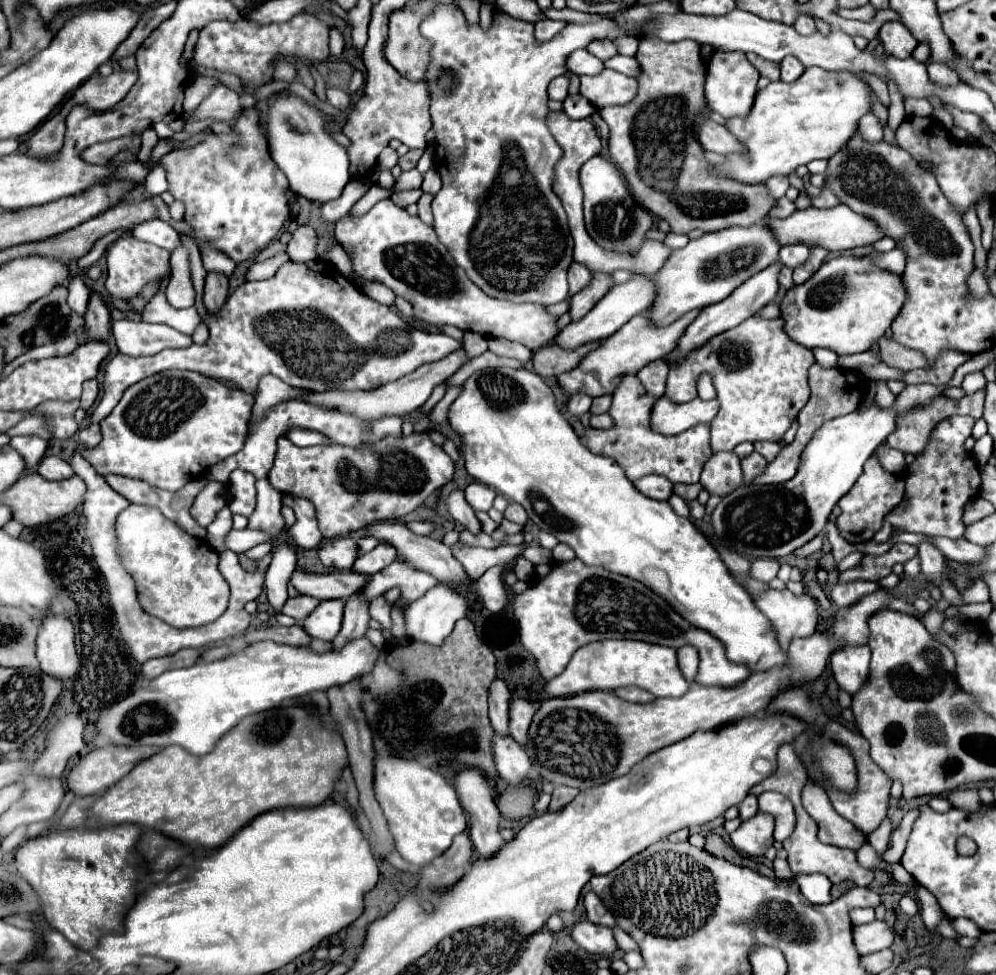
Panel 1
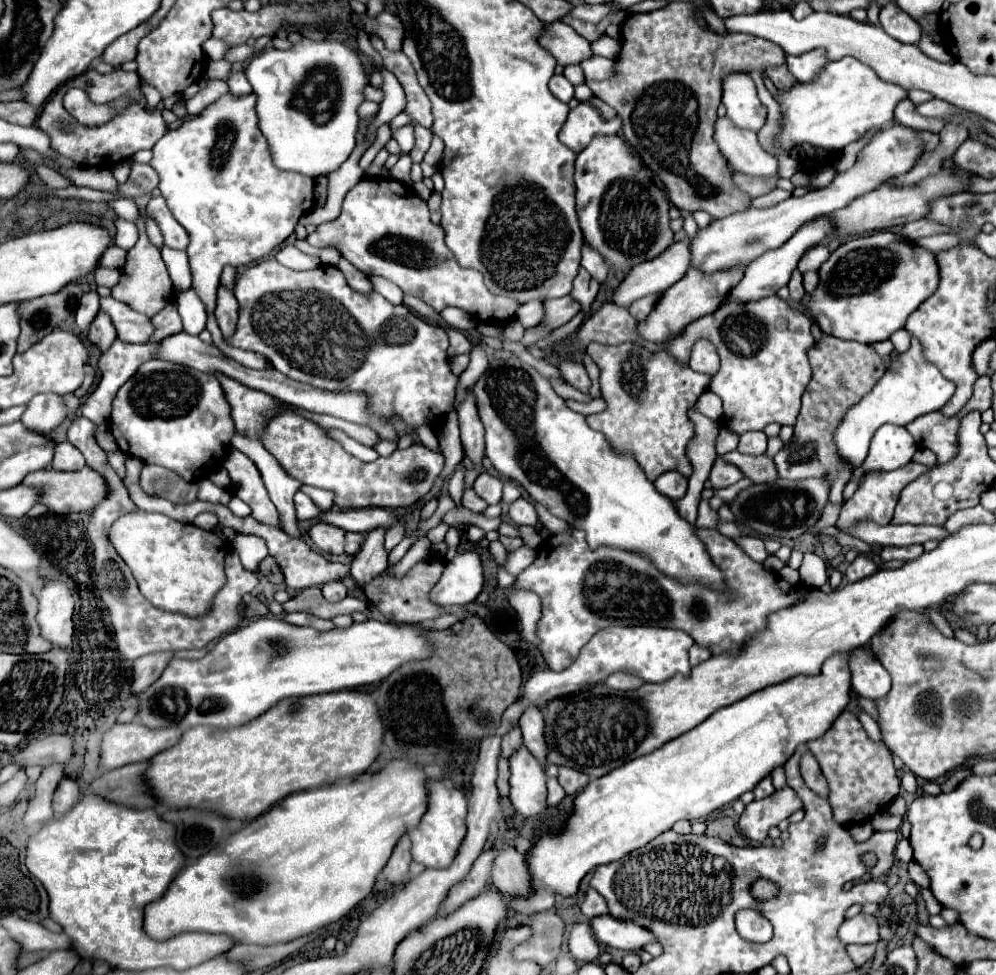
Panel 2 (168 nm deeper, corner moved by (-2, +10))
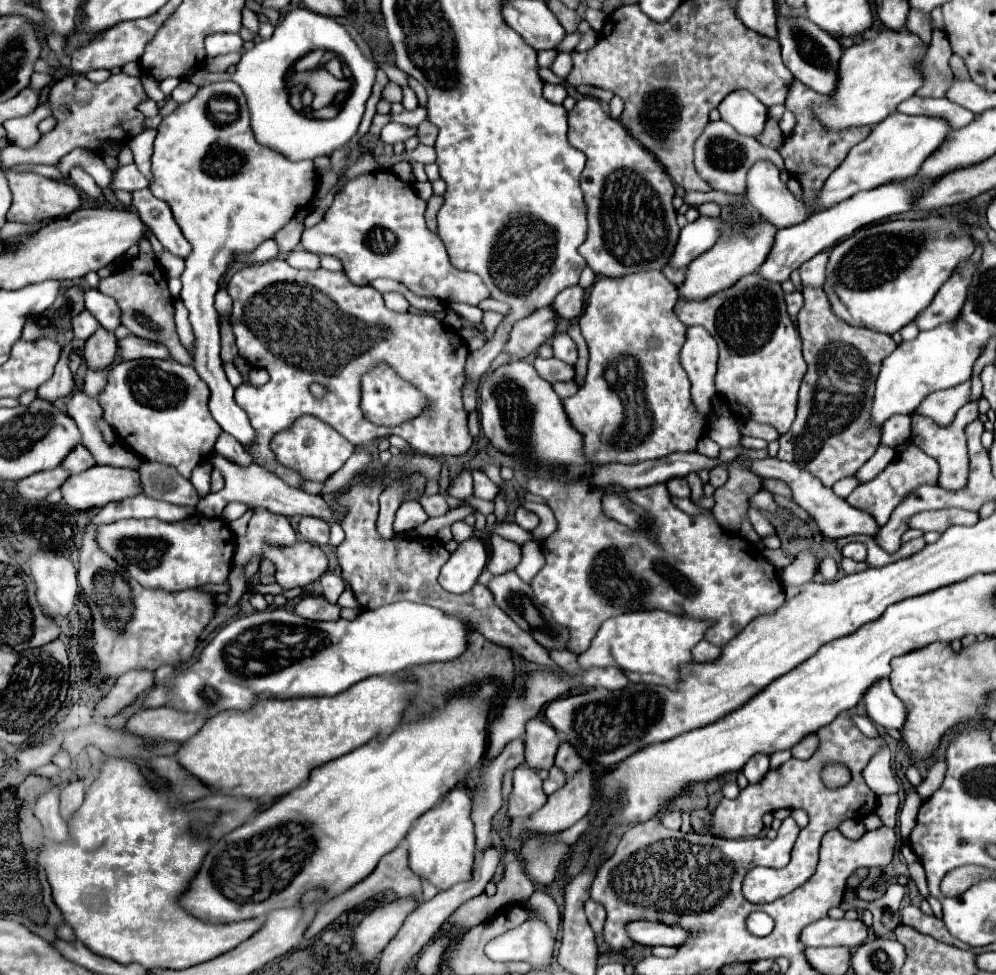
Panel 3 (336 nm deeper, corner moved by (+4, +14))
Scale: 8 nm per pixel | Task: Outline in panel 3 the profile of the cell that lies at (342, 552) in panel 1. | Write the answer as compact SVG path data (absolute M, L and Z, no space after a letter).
M311 516L301 518L297 532L307 542L313 542L313 544L327 544L329 542L329 522L321 520L321 518L311 518Z

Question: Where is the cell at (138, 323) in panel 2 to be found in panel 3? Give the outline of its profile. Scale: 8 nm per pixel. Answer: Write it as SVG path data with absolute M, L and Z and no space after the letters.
M89 289L84 292L84 305L105 330L113 332L119 326L119 306L111 296L105 296L97 289Z

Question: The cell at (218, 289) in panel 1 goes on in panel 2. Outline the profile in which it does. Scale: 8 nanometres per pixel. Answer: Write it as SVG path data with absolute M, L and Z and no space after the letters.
M223 284L217 290L217 308L215 308L215 318L219 322L219 328L223 332L223 336L231 336L235 332L235 324L237 324L237 300L233 290L225 288Z

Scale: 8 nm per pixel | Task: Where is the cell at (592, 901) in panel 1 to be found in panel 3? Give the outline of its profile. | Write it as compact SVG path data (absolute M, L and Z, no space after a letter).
M587 900L585 904L585 914L589 918L589 924L593 928L595 934L603 932L603 924L605 924L605 908L593 900Z

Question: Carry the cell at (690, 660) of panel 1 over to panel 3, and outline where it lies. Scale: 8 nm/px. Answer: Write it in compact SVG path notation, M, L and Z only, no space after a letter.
M701 640L695 648L693 648L693 658L697 662L713 662L721 656L721 648L719 646L713 646L709 644L707 640Z

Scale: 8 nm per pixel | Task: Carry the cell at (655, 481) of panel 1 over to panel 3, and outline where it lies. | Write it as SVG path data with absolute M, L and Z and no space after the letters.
M679 478L669 480L669 482L667 482L667 490L669 490L671 496L677 496L677 498L689 498L689 494L691 494L689 484L687 484L685 478L681 478L681 480L679 480Z

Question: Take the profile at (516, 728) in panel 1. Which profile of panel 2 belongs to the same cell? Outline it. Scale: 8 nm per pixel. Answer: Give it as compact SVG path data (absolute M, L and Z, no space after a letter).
M527 706L523 716L519 718L519 726L523 730L523 742L531 750L537 760L545 760L545 740L543 740L543 714L541 708Z

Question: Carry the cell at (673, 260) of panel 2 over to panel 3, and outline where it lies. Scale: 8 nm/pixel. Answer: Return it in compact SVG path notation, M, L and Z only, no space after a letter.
M699 216L695 222L687 224L681 230L681 236L679 236L679 242L677 242L677 248L675 248L675 254L669 262L669 266L683 268L683 266L691 264L703 252L713 248L713 244L719 240L721 228L723 228L721 216L717 216L717 218Z

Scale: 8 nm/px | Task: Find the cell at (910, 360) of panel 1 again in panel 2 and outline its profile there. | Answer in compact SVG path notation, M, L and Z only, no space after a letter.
M897 330L897 332L893 332L889 340L893 342L893 346L895 346L895 350L897 350L899 354L907 352L907 348L909 348L909 332L907 332L907 330Z

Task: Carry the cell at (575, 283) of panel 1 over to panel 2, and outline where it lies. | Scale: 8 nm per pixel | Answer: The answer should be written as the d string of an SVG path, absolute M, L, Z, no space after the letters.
M581 266L577 278L573 280L571 296L583 306L585 312L589 312L589 306L591 306L595 294L597 294L597 290L599 290L599 282L595 282L595 278Z

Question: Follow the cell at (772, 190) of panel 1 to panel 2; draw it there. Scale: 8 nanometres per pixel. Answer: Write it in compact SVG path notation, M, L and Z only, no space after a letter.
M735 174L735 184L745 190L751 198L757 198L757 196L763 196L771 190L775 190L777 186L777 180L779 178L773 178L773 180L765 180L765 178L753 178L753 176L745 176L745 174Z

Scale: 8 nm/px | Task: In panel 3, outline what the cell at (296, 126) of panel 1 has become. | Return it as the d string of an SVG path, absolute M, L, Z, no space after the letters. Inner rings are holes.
M299 6L291 8L291 12L285 14L271 38L257 42L251 50L247 50L241 56L237 70L229 78L241 86L247 98L251 128L259 144L285 154L289 160L313 160L315 156L331 156L333 150L345 146L357 134L359 122L365 112L365 102L375 82L377 68L379 66L361 52L361 48L349 36L349 32L335 18L327 18ZM319 48L335 52L353 74L353 86L347 94L347 100L343 102L343 110L339 110L339 114L331 120L307 118L295 112L289 104L289 94L285 88L287 70L299 58Z

